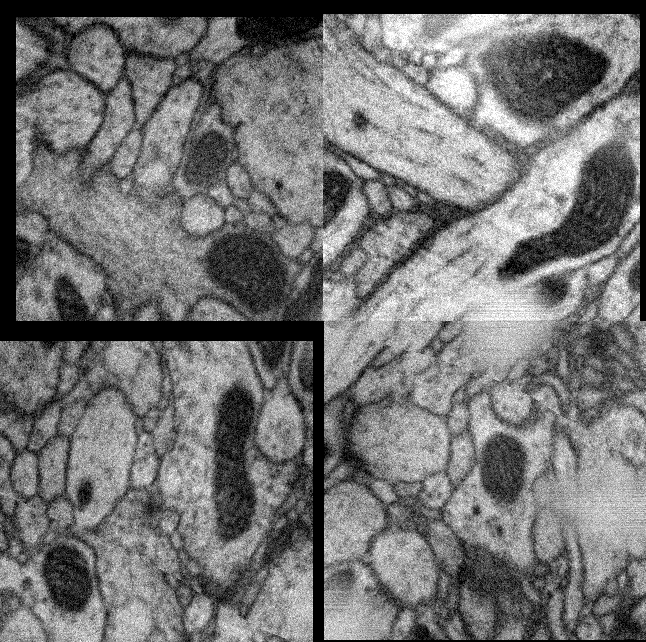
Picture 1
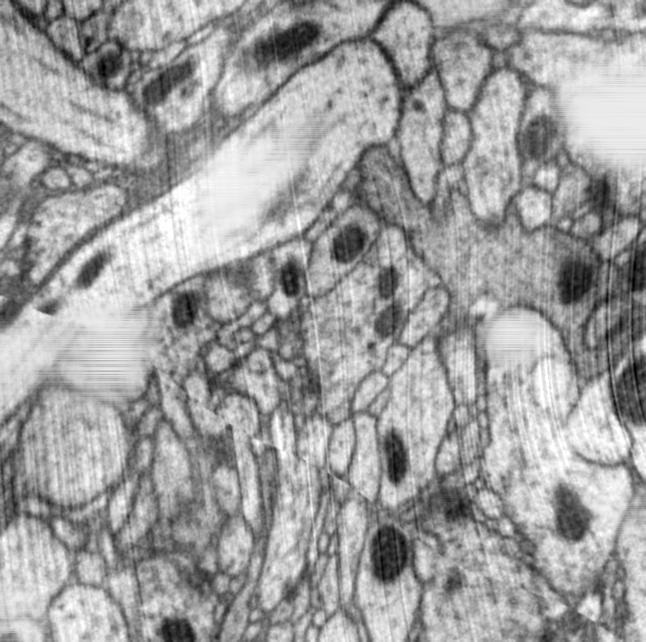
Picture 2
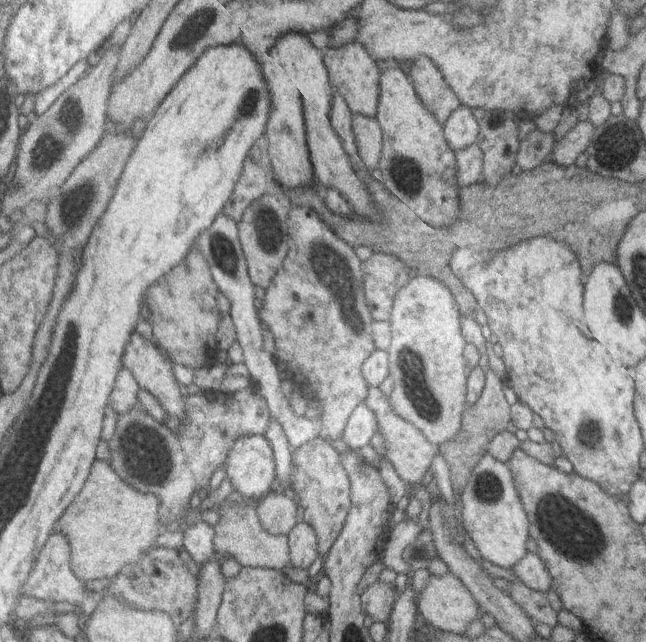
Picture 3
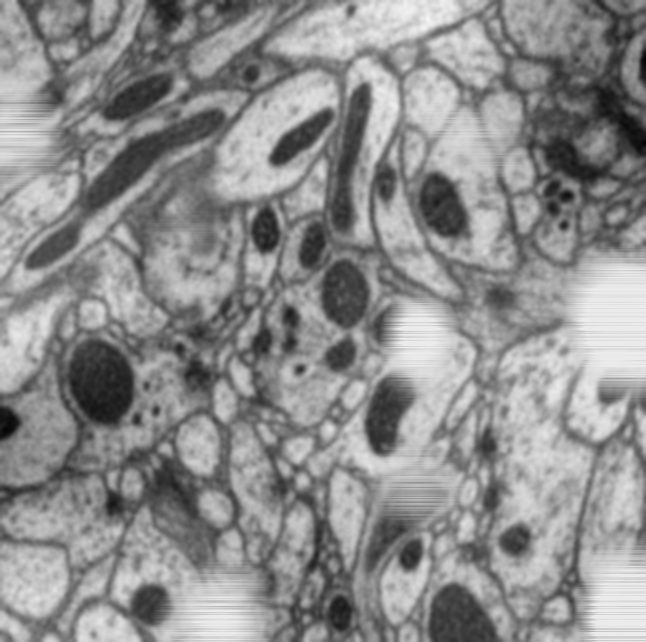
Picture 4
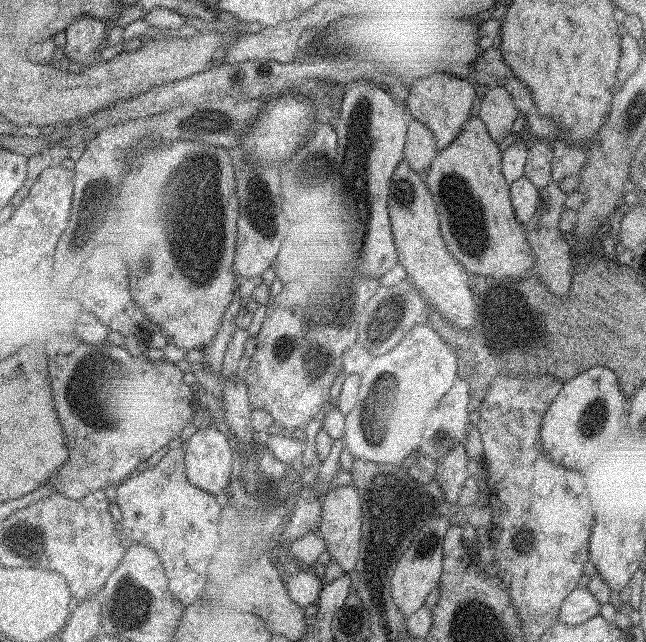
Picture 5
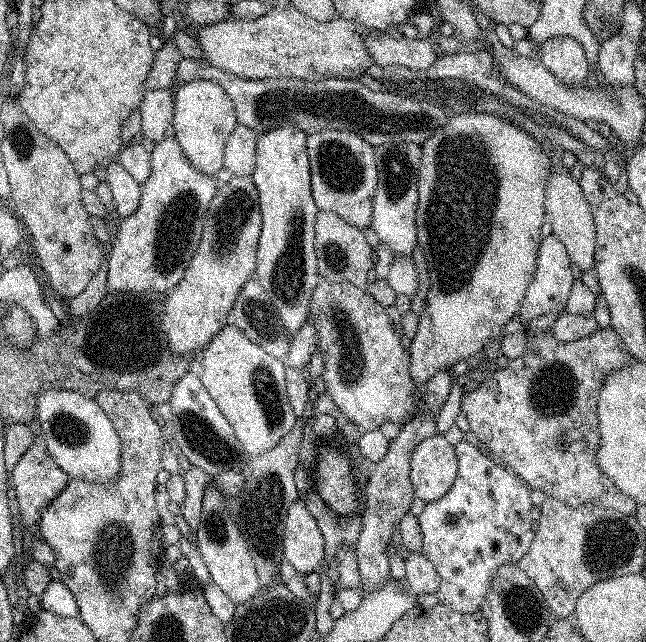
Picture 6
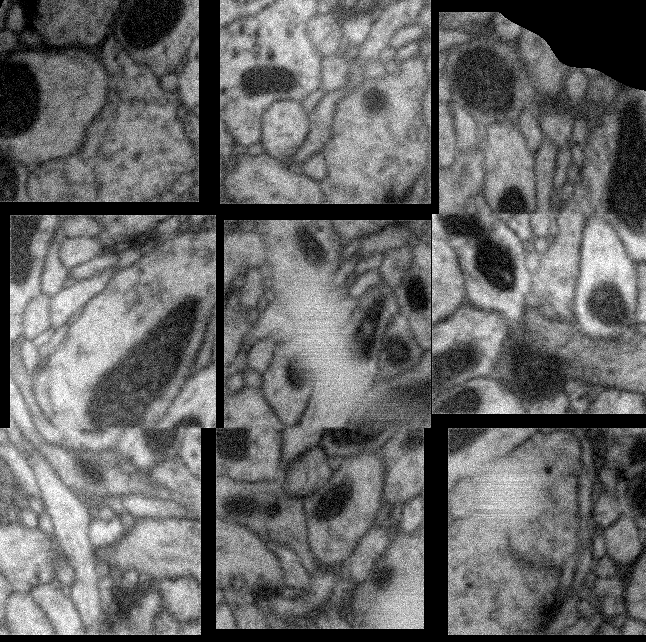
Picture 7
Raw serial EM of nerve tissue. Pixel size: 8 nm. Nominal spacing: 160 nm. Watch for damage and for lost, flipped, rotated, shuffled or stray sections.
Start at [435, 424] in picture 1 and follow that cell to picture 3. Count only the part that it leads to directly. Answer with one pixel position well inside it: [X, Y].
[111, 523]

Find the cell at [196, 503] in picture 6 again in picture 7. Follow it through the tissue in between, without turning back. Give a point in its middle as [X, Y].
[545, 160]

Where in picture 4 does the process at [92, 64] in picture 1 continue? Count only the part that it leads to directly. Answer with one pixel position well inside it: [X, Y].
[370, 104]

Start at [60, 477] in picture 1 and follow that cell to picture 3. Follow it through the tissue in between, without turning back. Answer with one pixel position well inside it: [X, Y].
[410, 455]

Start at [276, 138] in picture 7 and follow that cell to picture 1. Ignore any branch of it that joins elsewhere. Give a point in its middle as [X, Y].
[512, 400]

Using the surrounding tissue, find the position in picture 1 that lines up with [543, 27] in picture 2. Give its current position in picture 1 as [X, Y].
[212, 51]

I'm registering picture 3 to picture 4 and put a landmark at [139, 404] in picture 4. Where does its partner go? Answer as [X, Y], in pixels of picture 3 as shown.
[182, 463]

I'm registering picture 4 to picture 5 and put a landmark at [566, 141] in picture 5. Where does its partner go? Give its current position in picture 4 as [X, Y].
[574, 145]

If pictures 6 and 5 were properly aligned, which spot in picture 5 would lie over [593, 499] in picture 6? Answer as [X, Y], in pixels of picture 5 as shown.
[52, 499]

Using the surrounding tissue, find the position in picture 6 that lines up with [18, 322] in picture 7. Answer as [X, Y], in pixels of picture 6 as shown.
[591, 207]

